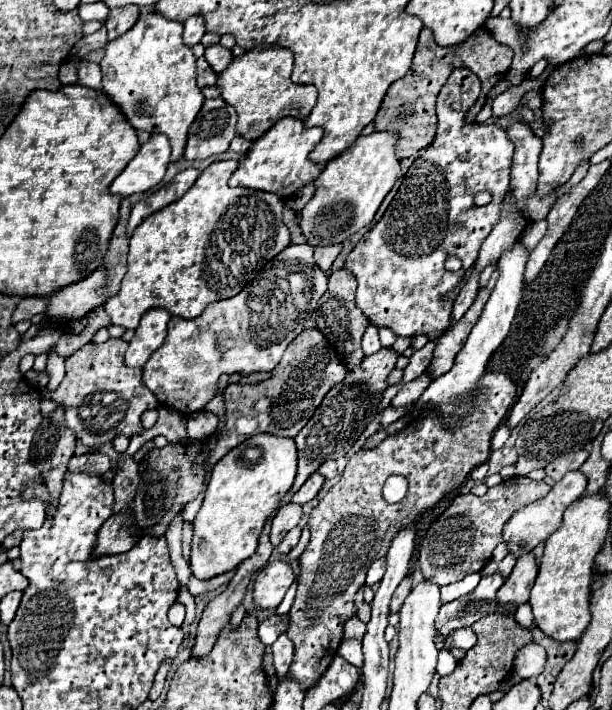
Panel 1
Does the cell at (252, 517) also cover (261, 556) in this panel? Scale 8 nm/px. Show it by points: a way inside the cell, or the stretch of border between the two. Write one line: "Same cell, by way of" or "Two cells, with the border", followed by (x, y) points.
Two cells, with the border (234, 570), (256, 551), (259, 535), (265, 526), (266, 520), (277, 509)

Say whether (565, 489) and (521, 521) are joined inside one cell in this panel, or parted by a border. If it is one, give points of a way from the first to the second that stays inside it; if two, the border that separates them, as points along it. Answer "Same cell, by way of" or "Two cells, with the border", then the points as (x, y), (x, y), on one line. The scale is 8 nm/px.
Same cell, by way of (547, 502)

